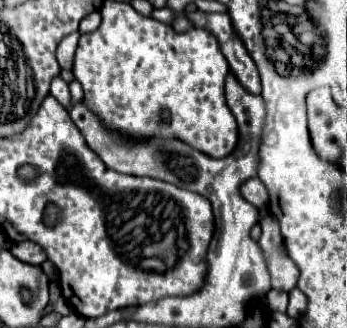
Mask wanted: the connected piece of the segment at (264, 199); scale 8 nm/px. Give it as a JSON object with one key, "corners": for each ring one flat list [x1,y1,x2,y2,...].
{"corners":[[250,179,250,187,242,187,240,189,240,193,242,193,242,197,248,201,248,203,252,203,254,207,266,207,268,205,268,193,266,193,266,187,262,185,262,181,260,179]]}

